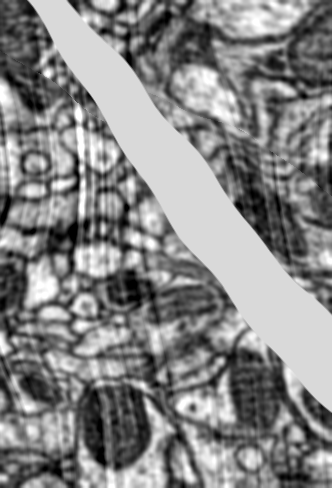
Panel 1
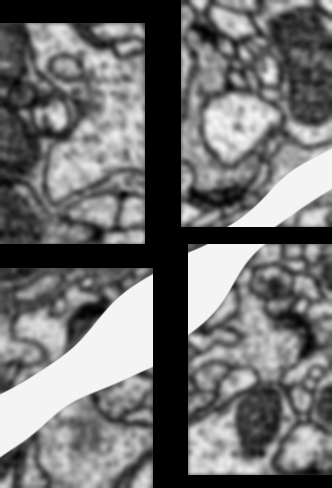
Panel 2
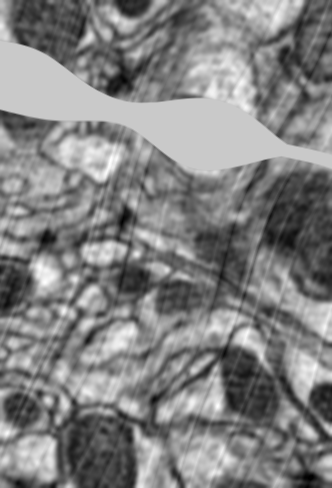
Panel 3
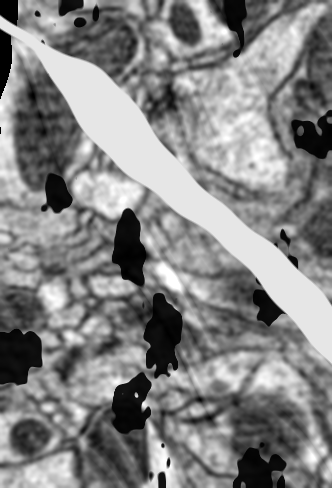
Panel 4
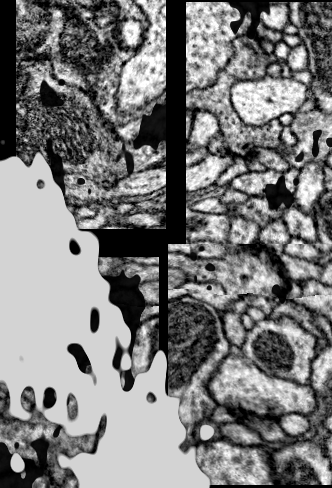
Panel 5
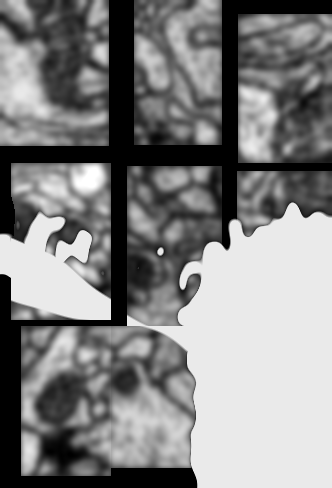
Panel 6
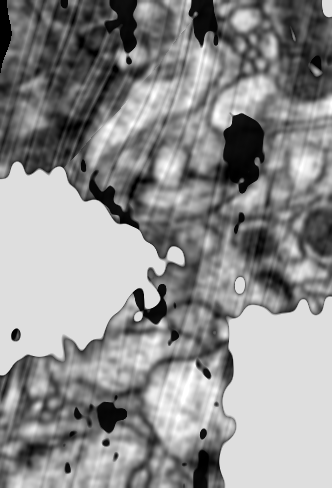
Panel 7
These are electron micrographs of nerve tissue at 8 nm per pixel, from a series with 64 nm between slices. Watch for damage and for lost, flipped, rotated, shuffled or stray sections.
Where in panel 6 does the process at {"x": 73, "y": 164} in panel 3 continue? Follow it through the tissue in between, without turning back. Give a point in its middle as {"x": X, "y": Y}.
{"x": 156, "y": 70}

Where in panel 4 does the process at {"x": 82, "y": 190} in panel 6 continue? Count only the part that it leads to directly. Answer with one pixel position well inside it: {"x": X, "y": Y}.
{"x": 53, "y": 289}

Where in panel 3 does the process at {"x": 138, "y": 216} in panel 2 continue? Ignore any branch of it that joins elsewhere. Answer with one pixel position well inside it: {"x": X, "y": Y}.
{"x": 147, "y": 180}

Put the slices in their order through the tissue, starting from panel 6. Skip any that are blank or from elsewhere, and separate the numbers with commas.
6, 7, 2, 5, 4, 3, 1

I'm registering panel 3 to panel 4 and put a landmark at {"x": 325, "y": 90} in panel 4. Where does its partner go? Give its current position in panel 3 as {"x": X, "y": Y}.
{"x": 310, "y": 61}

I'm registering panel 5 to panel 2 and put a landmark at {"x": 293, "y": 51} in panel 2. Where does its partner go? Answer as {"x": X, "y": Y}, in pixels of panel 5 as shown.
{"x": 318, "y": 27}

